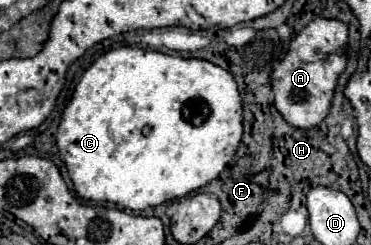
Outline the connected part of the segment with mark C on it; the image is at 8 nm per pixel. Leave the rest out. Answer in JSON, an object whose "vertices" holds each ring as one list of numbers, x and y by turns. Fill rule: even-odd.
{"vertices":[[132,46,114,48,94,60,94,64,82,74,70,102,66,104,62,118,60,118,58,132,56,132,58,150,66,162,68,174,74,182,74,190,78,192,78,196,82,196,86,200,96,200,96,202,114,202,114,204,120,204,134,212,141,212,147,208,183,198,214,180,232,160,232,156,240,144,240,138,242,138,242,100,240,100,238,86,230,72,226,72,224,68,220,68,208,60,180,58,180,56,172,56,172,54,164,54,164,52,156,52,156,50,132,48]]}

